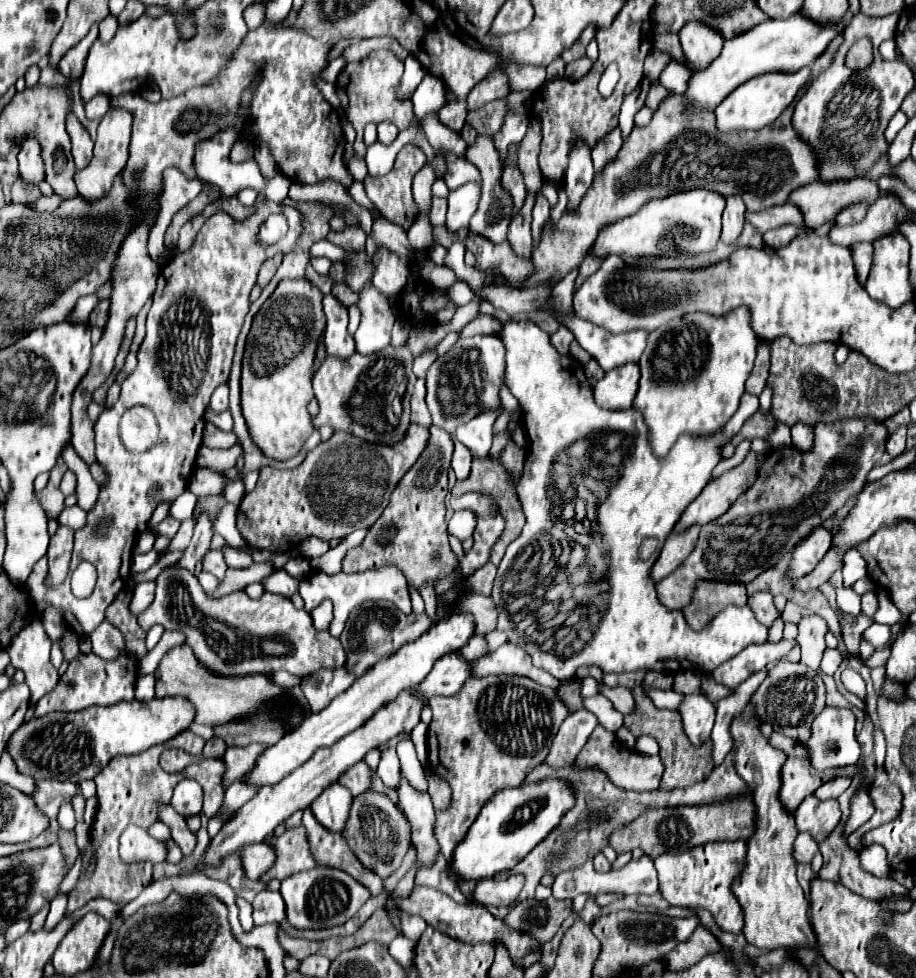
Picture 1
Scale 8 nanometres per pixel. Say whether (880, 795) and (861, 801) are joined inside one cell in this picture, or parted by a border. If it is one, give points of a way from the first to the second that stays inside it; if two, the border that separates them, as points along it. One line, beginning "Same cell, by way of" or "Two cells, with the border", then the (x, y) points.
Two cells, with the border (846, 838), (861, 825), (869, 821), (875, 812), (868, 792), (869, 785)

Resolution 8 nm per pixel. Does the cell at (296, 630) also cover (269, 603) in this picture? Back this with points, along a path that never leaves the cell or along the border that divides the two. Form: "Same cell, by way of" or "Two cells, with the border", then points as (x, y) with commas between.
Same cell, by way of (300, 628), (285, 607)

